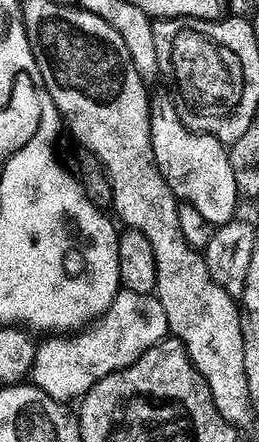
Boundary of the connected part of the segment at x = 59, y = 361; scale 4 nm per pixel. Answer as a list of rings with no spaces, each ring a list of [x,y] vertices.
[[[121,288],[117,291],[114,301],[111,302],[103,314],[80,327],[74,332],[54,333],[47,336],[37,344],[35,359],[29,370],[31,384],[42,389],[48,396],[66,403],[68,399],[77,400],[91,389],[102,377],[109,376],[112,372],[128,368],[146,351],[158,341],[167,338],[169,334],[166,311],[155,294],[140,295],[133,290]]]

